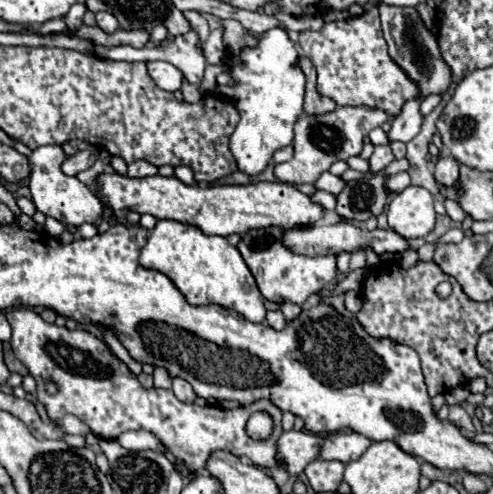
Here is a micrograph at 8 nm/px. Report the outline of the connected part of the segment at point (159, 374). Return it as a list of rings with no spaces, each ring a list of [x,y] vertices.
[[[154,369],[154,387],[156,389],[170,389],[172,387],[172,379],[168,377],[168,373],[164,373],[164,369]]]

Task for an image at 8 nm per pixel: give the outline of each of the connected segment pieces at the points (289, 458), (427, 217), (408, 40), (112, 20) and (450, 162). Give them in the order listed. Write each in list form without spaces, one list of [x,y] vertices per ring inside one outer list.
[[[284,431],[276,443],[276,461],[284,465],[288,475],[300,475],[304,471],[304,465],[316,459],[322,441],[324,439],[320,435],[308,431]]]
[[[406,187],[388,205],[388,225],[404,239],[426,237],[434,229],[434,197],[424,187]]]
[[[380,5],[380,17],[382,17],[382,29],[384,37],[390,49],[390,57],[420,85],[420,101],[430,93],[444,93],[450,87],[450,69],[440,61],[440,49],[436,45],[436,37],[422,25],[418,19],[416,9],[410,7],[390,7]]]
[[[106,11],[96,13],[96,23],[98,23],[98,27],[100,27],[104,33],[114,33],[114,31],[118,29],[116,17],[112,17],[112,13],[106,13]]]
[[[440,157],[434,167],[434,179],[442,185],[454,185],[458,181],[460,163],[454,157]]]

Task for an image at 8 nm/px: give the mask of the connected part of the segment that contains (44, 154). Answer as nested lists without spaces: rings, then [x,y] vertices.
[[[46,145],[38,147],[28,155],[30,163],[30,193],[36,209],[48,217],[58,219],[64,225],[82,225],[82,223],[94,223],[102,213],[100,199],[92,193],[90,187],[80,183],[76,177],[62,173],[62,161],[66,159],[60,145]]]

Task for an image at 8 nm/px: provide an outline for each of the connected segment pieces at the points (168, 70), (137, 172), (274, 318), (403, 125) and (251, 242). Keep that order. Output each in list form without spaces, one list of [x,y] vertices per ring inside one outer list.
[[[150,61],[146,65],[148,65],[150,77],[154,79],[154,83],[160,89],[174,93],[174,91],[178,91],[182,87],[182,73],[172,63],[166,63],[166,61]]]
[[[138,159],[138,161],[128,165],[128,175],[130,177],[150,177],[150,175],[156,175],[156,173],[158,173],[158,167],[144,161],[144,159]]]
[[[268,311],[266,323],[268,323],[270,327],[274,327],[276,331],[280,331],[280,329],[286,327],[286,319],[284,319],[284,315],[282,315],[280,311]]]
[[[408,101],[408,105],[404,105],[404,113],[400,113],[400,117],[396,117],[392,121],[392,129],[388,131],[388,141],[412,141],[422,125],[422,115],[418,111],[420,101]]]
[[[264,227],[264,229],[250,229],[242,235],[240,243],[236,245],[242,259],[246,261],[248,269],[252,271],[260,293],[272,301],[272,303],[296,303],[302,305],[310,295],[318,293],[320,289],[328,287],[336,281],[338,267],[336,267],[336,255],[318,255],[318,257],[306,257],[300,253],[292,253],[284,243],[284,229],[280,227]]]

